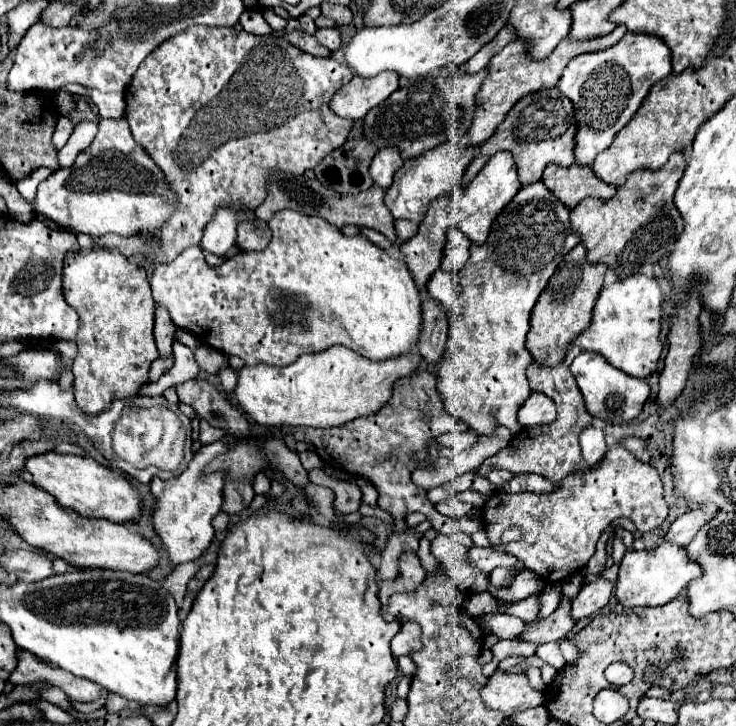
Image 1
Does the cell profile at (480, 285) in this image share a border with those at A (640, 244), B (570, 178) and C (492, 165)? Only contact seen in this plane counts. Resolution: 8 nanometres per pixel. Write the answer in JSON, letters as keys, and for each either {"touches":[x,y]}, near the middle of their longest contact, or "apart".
{"A":{"touches":[572,227]},"B":{"touches":[555,195]},"C":{"touches":[496,216]}}

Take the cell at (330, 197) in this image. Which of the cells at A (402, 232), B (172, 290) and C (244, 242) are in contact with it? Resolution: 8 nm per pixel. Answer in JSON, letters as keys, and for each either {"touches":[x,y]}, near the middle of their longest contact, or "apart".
{"A":{"touches":[395,232]},"B":{"touches":[305,214]},"C":{"touches":[261,219]}}

